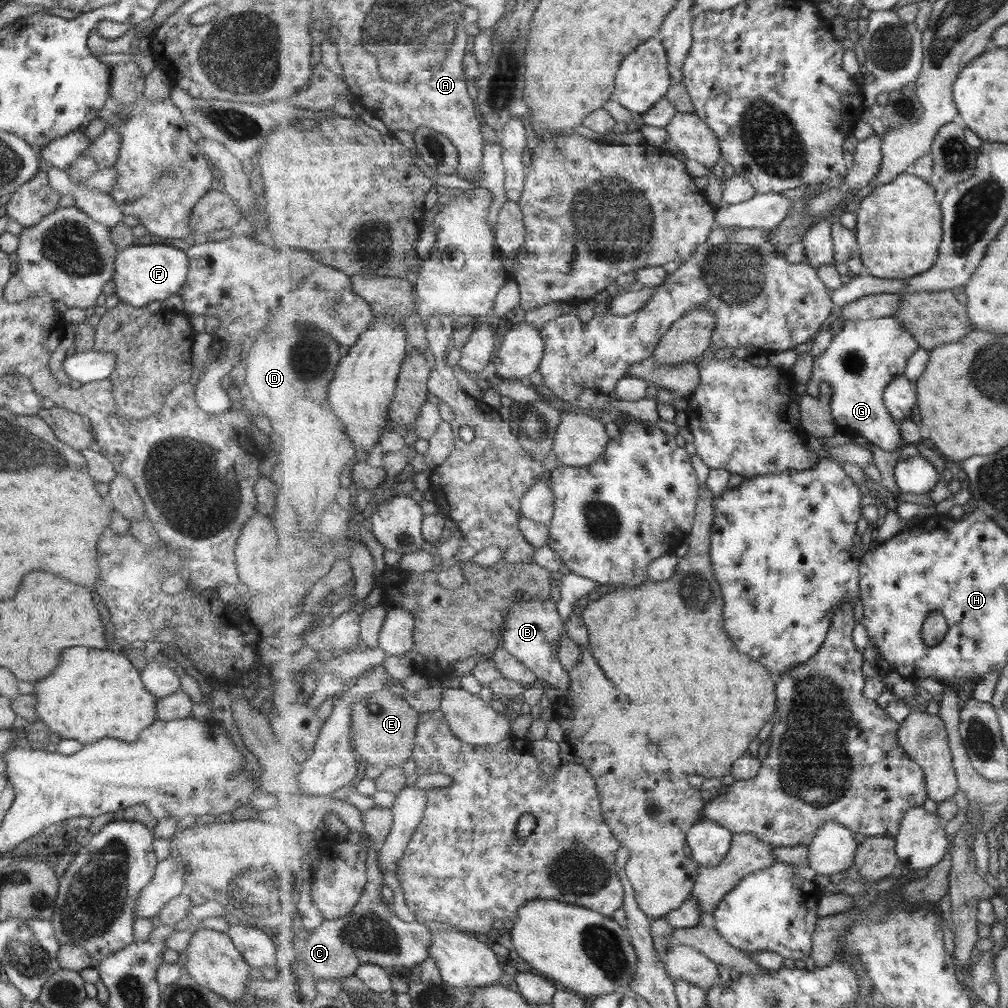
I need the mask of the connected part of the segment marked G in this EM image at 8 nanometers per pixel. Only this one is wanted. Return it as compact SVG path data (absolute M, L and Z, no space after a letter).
M897 317L874 318L871 320L843 320L840 333L837 333L828 348L814 361L813 376L806 383L806 393L819 397L819 384L825 381L832 390L830 406L838 430L848 436L863 436L866 440L882 450L896 451L905 445L900 424L895 422L890 410L886 407L884 395L893 379L905 374L909 358L919 350L920 344Z

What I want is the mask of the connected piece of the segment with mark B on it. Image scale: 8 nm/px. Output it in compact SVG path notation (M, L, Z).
M521 599L513 606L507 618L506 629L500 647L507 649L513 657L529 667L539 680L561 692L568 690L572 683L570 672L563 668L559 660L560 641L566 635L566 624L563 624L554 599Z

